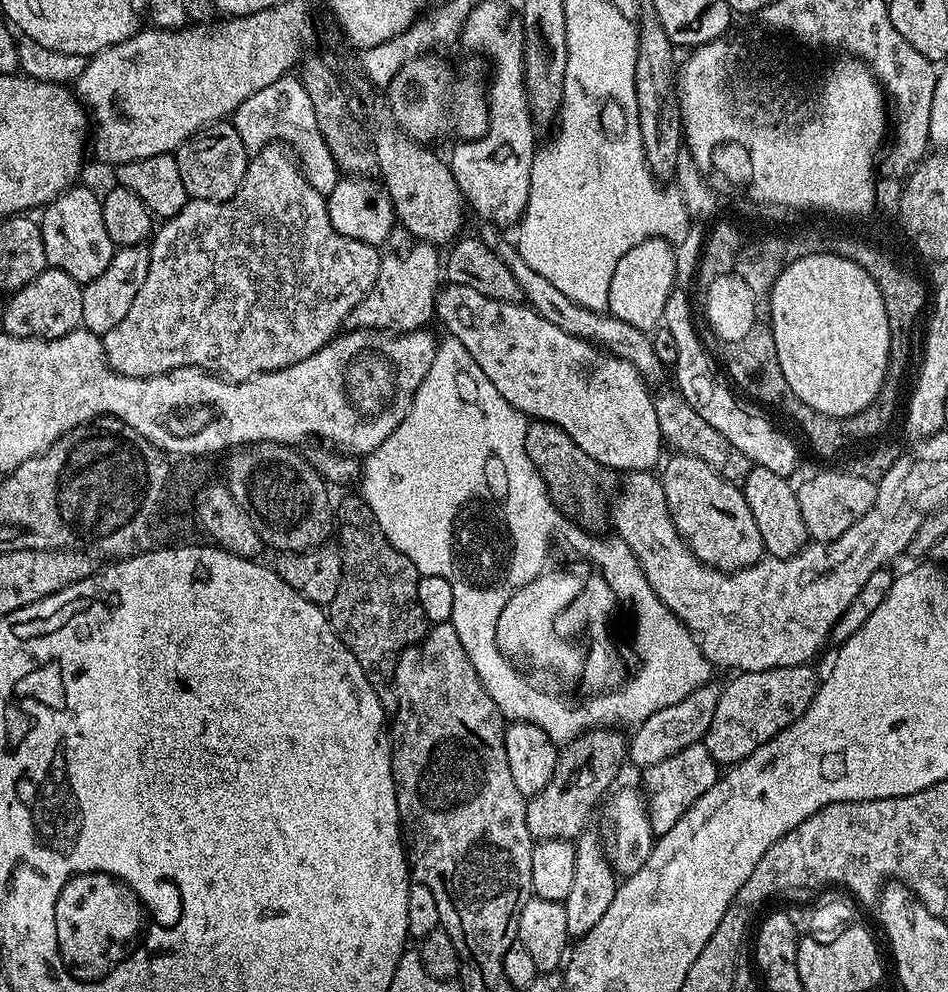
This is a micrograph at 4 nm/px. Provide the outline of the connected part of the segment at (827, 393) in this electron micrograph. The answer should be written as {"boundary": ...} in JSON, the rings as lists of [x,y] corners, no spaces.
{"boundary":[[[834,252],[802,254],[782,269],[772,312],[776,312],[780,361],[792,388],[824,411],[866,410],[876,384],[884,384],[890,354],[886,306],[874,278]]]}

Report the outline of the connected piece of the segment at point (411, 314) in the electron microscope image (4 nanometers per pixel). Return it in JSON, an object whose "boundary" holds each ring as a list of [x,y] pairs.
{"boundary":[[[423,242],[413,243],[413,248],[405,250],[401,256],[381,255],[380,265],[378,266],[378,278],[374,278],[374,286],[354,306],[354,310],[347,318],[347,323],[353,329],[357,328],[379,328],[386,332],[418,332],[428,323],[433,323],[436,311],[436,294],[442,284],[442,256],[438,253],[437,245],[426,244]]]}

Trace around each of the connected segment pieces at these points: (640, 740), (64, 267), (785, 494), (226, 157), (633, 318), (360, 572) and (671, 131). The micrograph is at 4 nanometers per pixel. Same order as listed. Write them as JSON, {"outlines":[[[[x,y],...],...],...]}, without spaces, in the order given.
{"outlines":[[[[709,682],[694,690],[682,698],[682,702],[674,702],[674,706],[666,706],[666,710],[658,710],[646,718],[630,736],[630,743],[626,752],[637,764],[640,770],[654,766],[654,762],[662,762],[678,750],[686,750],[686,746],[699,744],[704,739],[704,735],[710,730],[710,721],[714,718],[714,710],[718,710],[718,698],[720,697],[721,685],[716,682]]],[[[73,186],[61,192],[57,200],[43,209],[38,223],[42,230],[42,246],[46,246],[46,258],[49,265],[74,278],[85,285],[90,283],[106,266],[110,266],[110,258],[114,245],[110,234],[106,234],[106,226],[102,219],[101,197],[95,196],[88,188]]],[[[754,466],[746,474],[742,485],[746,506],[750,506],[754,522],[758,522],[758,534],[762,534],[764,551],[774,558],[790,558],[802,551],[810,540],[806,522],[802,522],[802,510],[798,510],[796,488],[788,483],[789,477],[774,474],[774,470],[766,470],[766,466]]],[[[217,122],[201,128],[185,144],[181,144],[174,155],[178,171],[182,173],[182,186],[186,186],[188,197],[209,200],[215,204],[232,200],[234,194],[238,194],[250,163],[250,153],[232,122]]],[[[664,238],[642,242],[634,246],[634,250],[626,250],[626,254],[618,258],[618,266],[614,266],[614,278],[610,278],[608,312],[644,333],[651,333],[661,327],[666,298],[677,284],[676,254],[673,245]]],[[[359,495],[348,496],[338,504],[338,551],[342,562],[342,582],[338,582],[338,594],[334,594],[334,602],[326,605],[326,615],[334,634],[358,658],[358,666],[366,674],[366,678],[377,688],[378,702],[382,706],[385,717],[395,716],[398,710],[398,698],[393,683],[396,675],[396,663],[402,652],[411,644],[419,644],[430,625],[424,619],[422,606],[418,606],[418,582],[421,575],[406,558],[392,545],[390,537],[378,526],[378,518],[374,518],[374,510]]],[[[651,6],[643,9],[638,21],[638,35],[640,41],[636,55],[636,97],[646,162],[657,181],[672,182],[676,179],[678,158],[682,154],[682,125],[678,111],[678,96],[674,89],[674,69],[678,60],[672,57],[672,37],[660,25],[658,14]]]]}

